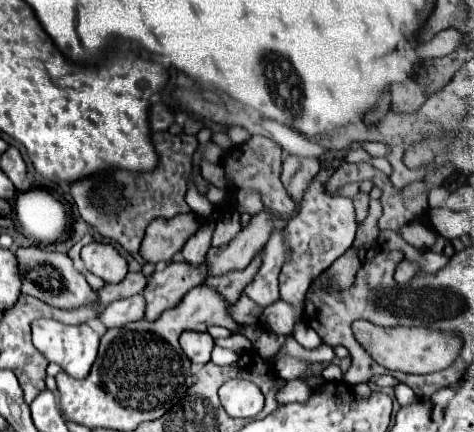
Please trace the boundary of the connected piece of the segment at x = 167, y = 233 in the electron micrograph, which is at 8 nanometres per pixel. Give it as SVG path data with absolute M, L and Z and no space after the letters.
M196 213L176 215L172 219L154 219L148 229L146 237L140 245L140 257L146 263L160 263L172 261L174 253L178 253L184 243L198 231L200 221Z

